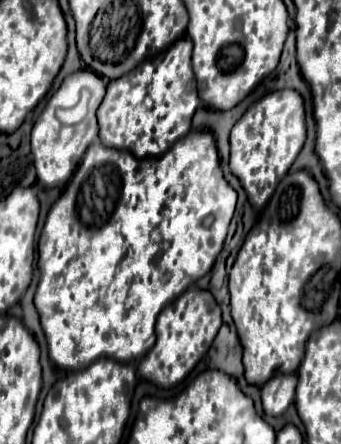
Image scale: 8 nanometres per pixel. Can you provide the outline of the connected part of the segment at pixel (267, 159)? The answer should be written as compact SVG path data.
M279 90L271 92L259 102L255 102L243 118L231 130L231 160L229 168L233 176L239 178L245 188L249 202L255 210L261 210L279 180L289 172L297 154L305 144L305 110L303 98L295 90Z

